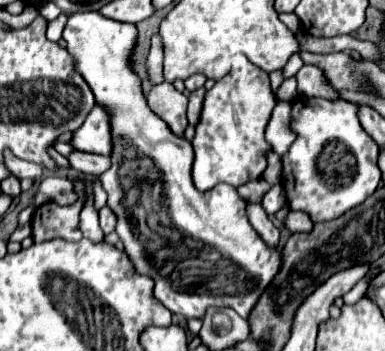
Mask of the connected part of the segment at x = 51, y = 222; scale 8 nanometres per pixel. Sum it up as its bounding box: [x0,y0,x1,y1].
[32,179,86,241]

